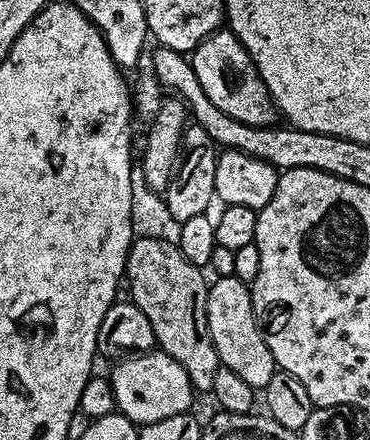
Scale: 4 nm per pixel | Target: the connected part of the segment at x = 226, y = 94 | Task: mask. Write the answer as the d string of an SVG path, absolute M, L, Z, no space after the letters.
M221 28L206 36L192 51L190 61L198 84L202 84L202 92L206 92L206 97L226 112L226 116L234 116L234 120L251 126L270 126L277 121L278 111L270 92L260 79L250 52L246 52L233 30Z

